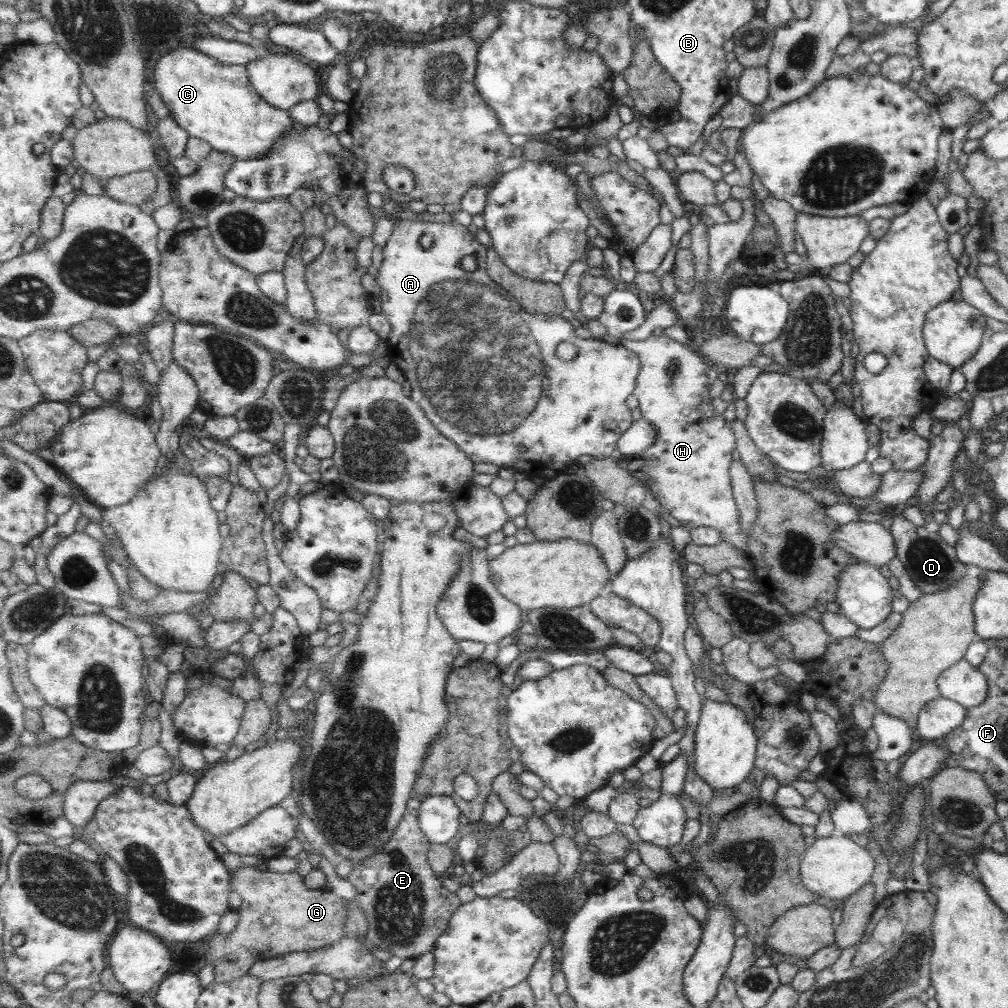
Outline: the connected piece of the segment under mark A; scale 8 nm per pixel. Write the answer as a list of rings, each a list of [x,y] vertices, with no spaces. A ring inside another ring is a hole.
[[[406,214],[405,218],[393,227],[393,232],[383,247],[383,263],[376,276],[381,290],[381,313],[391,323],[391,332],[386,341],[389,348],[399,348],[399,340],[410,339],[407,354],[411,354],[414,358],[418,376],[415,376],[415,368],[402,370],[402,374],[411,385],[412,400],[423,408],[435,427],[445,437],[455,441],[459,449],[462,449],[475,463],[491,463],[500,468],[510,468],[521,477],[541,477],[547,480],[565,473],[567,467],[578,463],[579,456],[589,455],[595,459],[610,457],[615,450],[618,450],[619,439],[622,439],[623,434],[635,422],[631,416],[631,408],[627,406],[627,398],[634,395],[638,376],[642,371],[642,360],[639,355],[618,342],[613,344],[594,337],[580,338],[575,334],[575,328],[560,315],[527,312],[523,304],[507,288],[503,288],[502,284],[495,283],[490,278],[487,270],[488,248],[478,242],[467,227],[453,219],[447,223],[431,223],[420,221],[416,216]],[[425,234],[433,236],[433,243],[428,249],[422,248],[419,244],[421,236]],[[561,342],[570,342],[576,350],[576,356],[570,361],[563,361],[557,356],[557,346]]]

